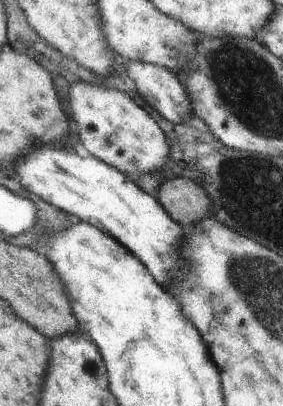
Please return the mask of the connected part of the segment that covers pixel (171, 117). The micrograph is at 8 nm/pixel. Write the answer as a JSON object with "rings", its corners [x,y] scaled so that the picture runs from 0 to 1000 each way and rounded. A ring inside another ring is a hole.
{"rings":[[[456,150],[445,158],[449,180],[481,207],[481,224],[509,241],[509,249],[551,268],[580,293],[601,303],[654,303],[650,293],[682,278],[675,244],[664,239],[654,214],[636,207],[625,185],[587,167],[544,158],[502,155],[491,150]]]}

